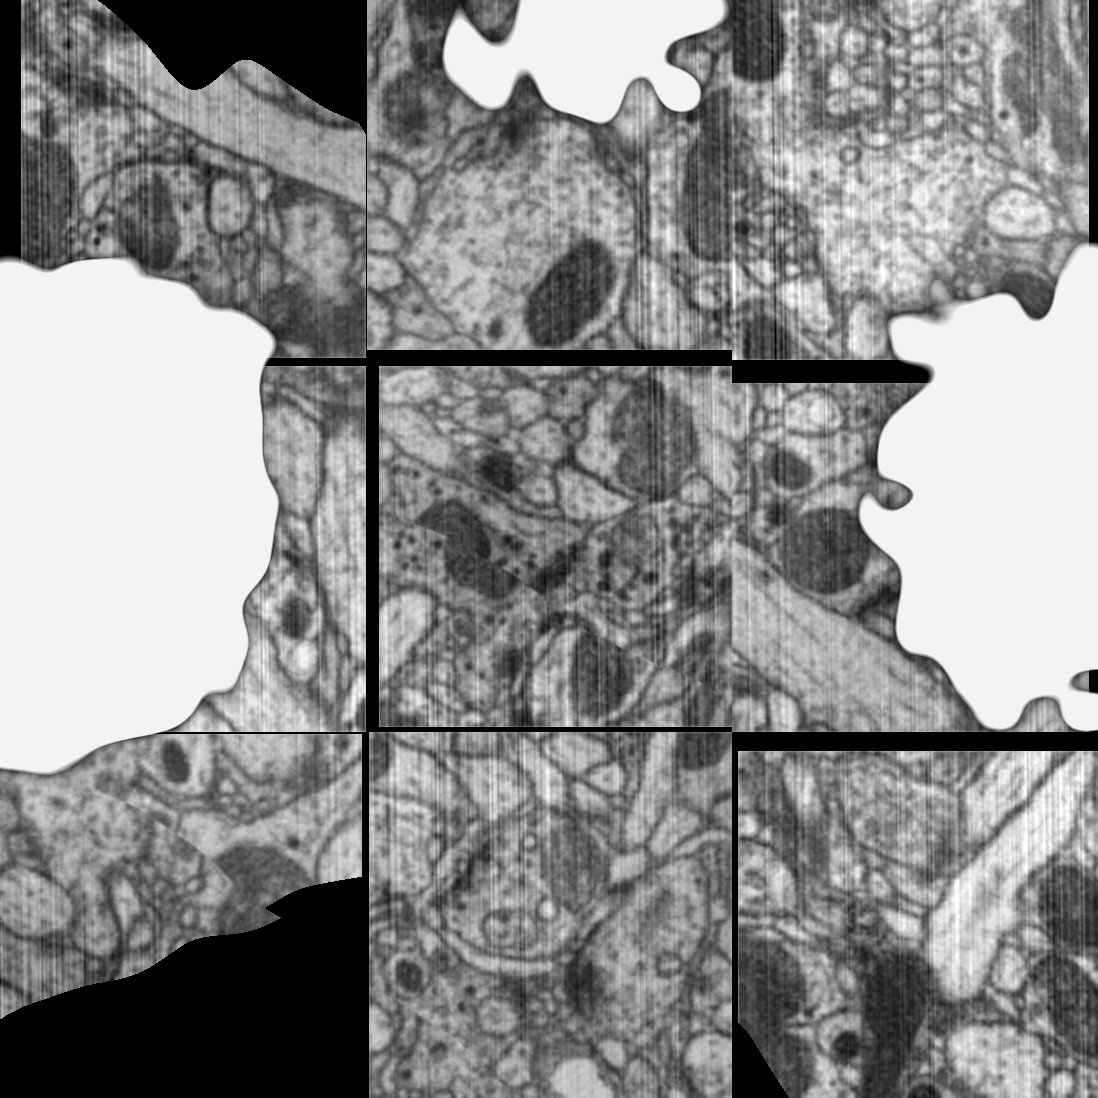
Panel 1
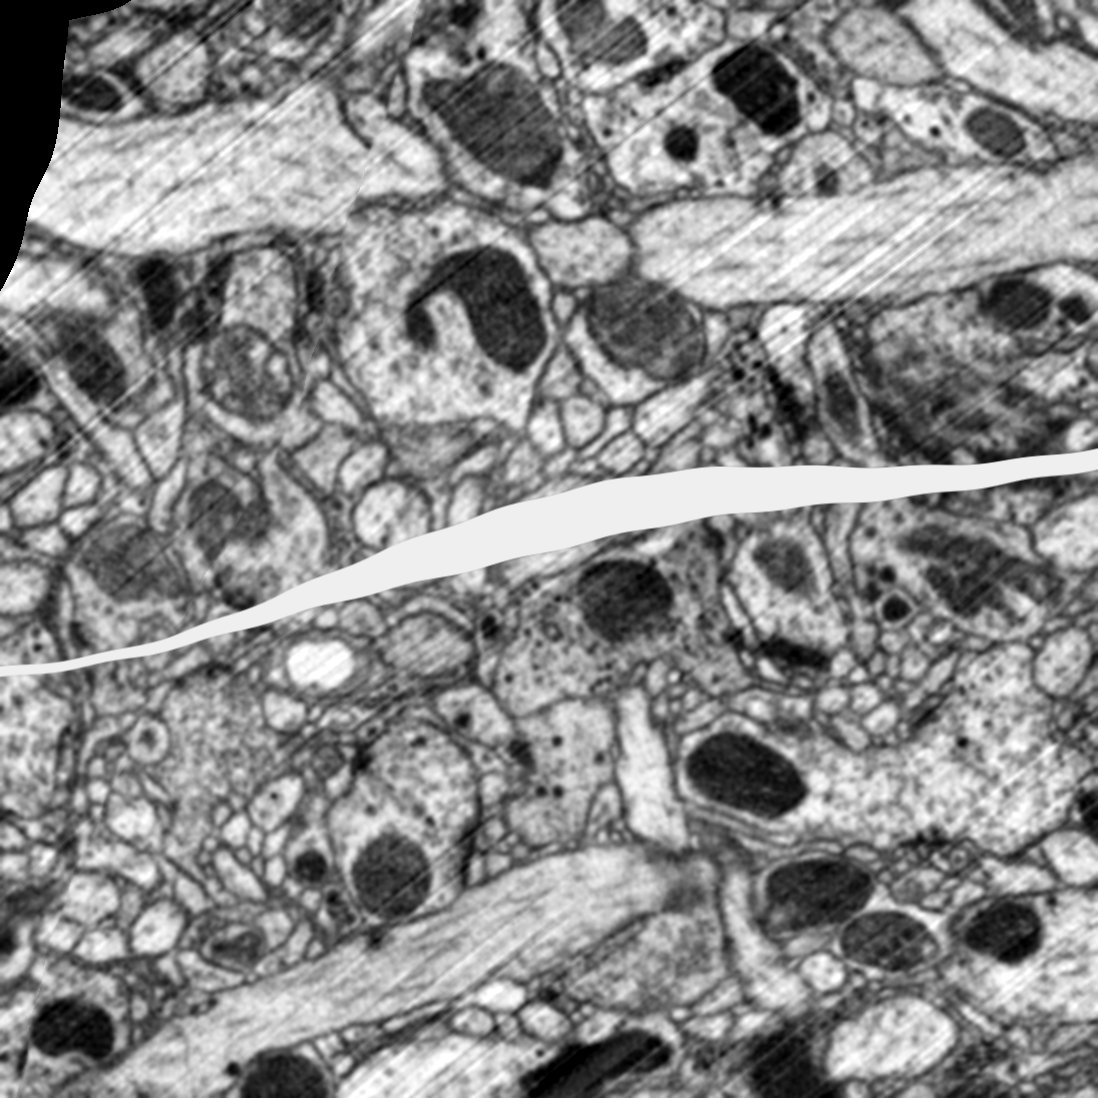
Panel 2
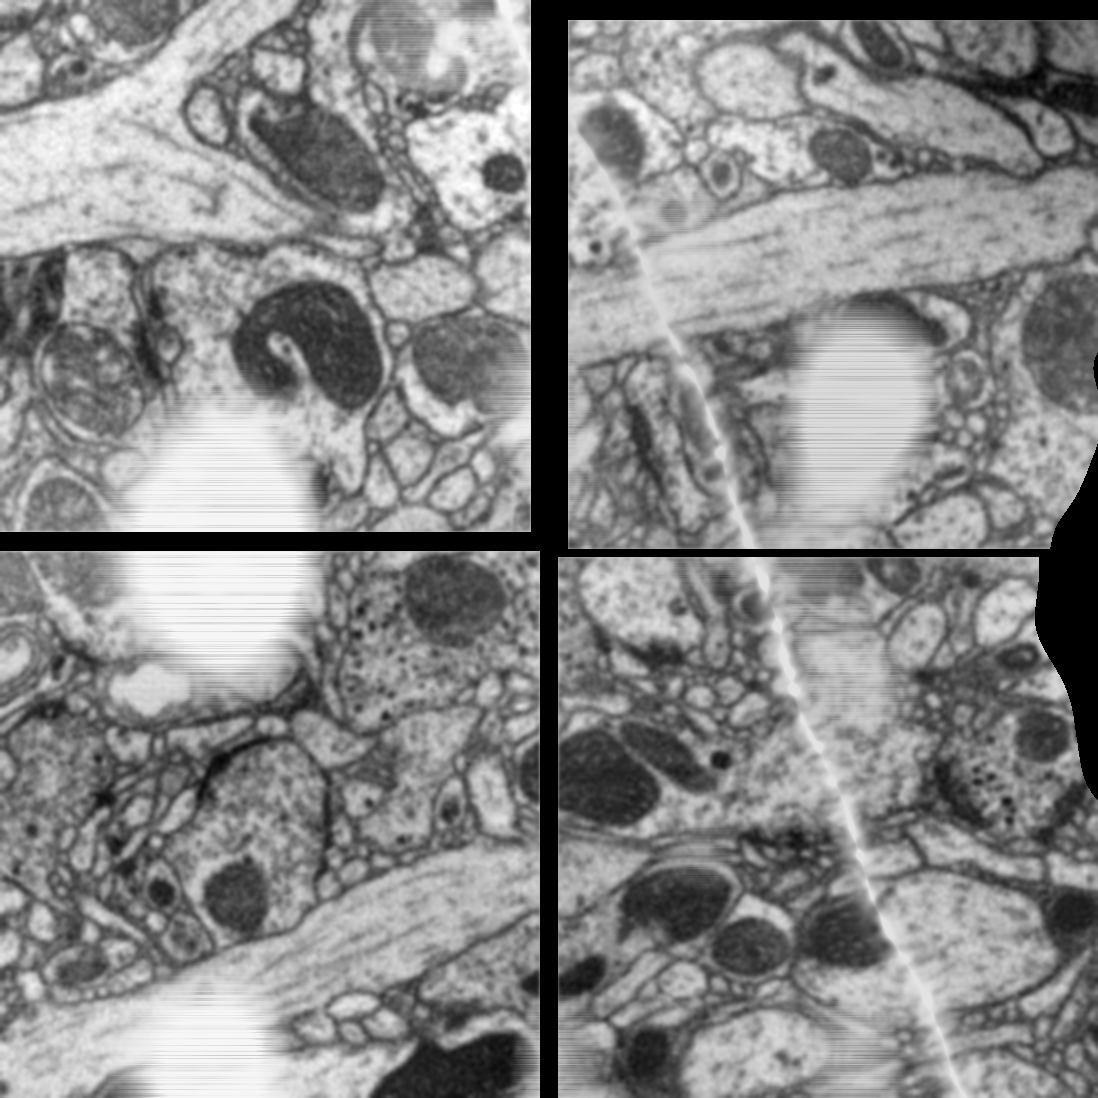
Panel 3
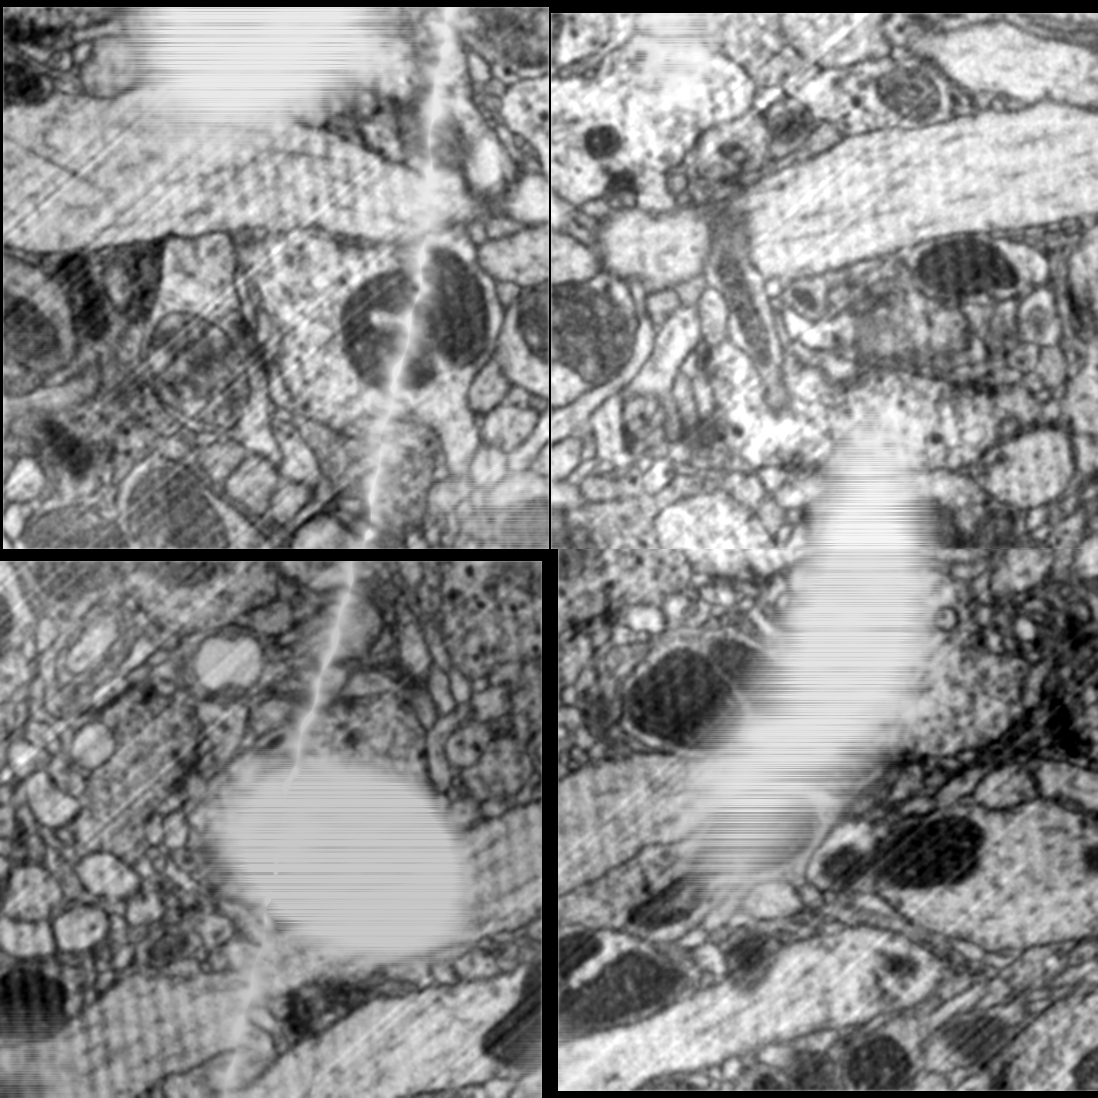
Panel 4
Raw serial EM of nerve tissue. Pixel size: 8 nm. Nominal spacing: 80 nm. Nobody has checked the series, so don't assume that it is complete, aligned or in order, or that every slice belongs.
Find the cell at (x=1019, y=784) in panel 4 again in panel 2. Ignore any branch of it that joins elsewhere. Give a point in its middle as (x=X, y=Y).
(x=1007, y=880)

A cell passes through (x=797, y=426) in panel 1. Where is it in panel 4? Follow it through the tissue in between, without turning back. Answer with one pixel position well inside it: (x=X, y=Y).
(x=247, y=769)

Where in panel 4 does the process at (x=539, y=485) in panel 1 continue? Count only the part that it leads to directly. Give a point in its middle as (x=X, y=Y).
(x=557, y=463)

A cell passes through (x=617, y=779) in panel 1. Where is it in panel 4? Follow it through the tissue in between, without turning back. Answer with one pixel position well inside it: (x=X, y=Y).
(x=25, y=483)

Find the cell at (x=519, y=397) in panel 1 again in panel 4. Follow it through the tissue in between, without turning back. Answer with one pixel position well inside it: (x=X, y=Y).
(x=490, y=465)

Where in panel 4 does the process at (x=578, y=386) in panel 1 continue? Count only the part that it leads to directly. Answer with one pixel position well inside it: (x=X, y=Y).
(x=491, y=387)

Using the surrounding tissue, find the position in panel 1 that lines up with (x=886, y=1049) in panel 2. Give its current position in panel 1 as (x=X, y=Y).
(x=978, y=1058)

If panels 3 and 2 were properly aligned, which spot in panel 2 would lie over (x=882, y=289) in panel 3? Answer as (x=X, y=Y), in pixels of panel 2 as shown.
(x=1025, y=267)

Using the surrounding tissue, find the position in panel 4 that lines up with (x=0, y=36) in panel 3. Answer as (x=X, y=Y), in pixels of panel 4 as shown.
(x=99, y=25)

